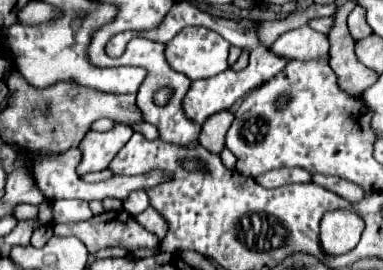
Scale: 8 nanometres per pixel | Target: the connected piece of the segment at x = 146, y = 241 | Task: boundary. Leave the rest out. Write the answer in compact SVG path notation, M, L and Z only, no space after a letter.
M111 210L111 212L103 212L99 216L93 216L89 218L89 222L71 222L71 224L59 224L59 226L53 226L53 234L55 236L75 236L79 238L89 254L97 254L99 250L103 248L125 248L127 252L133 252L133 250L139 250L139 248L149 248L149 250L155 250L159 248L159 240L147 232L143 226L137 224L137 220L133 216L129 216L125 210Z

